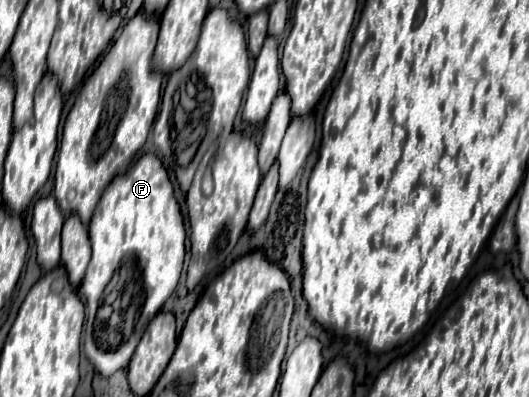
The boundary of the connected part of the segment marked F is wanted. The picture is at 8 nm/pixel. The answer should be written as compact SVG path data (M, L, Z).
M155 154L141 156L129 170L121 176L115 176L113 182L103 192L97 210L89 224L89 238L93 246L93 258L87 268L85 280L81 284L81 292L85 296L85 328L83 328L83 346L89 362L101 376L111 376L117 370L127 368L135 350L113 350L103 352L95 346L95 338L91 338L91 326L95 320L95 310L99 308L99 298L107 282L113 278L115 270L119 270L119 262L127 254L135 254L145 268L145 286L147 286L147 322L135 324L135 342L139 342L145 326L151 318L161 310L165 300L177 288L183 260L185 260L185 224L179 212L179 204L173 196L173 186L163 168L161 160Z

